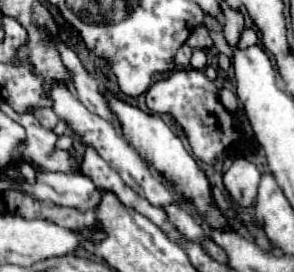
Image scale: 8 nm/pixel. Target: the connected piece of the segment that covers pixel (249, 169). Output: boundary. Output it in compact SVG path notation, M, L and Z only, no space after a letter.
M237 157L229 167L229 171L225 173L223 185L239 207L251 207L257 197L259 179L261 179L261 173L249 159Z

